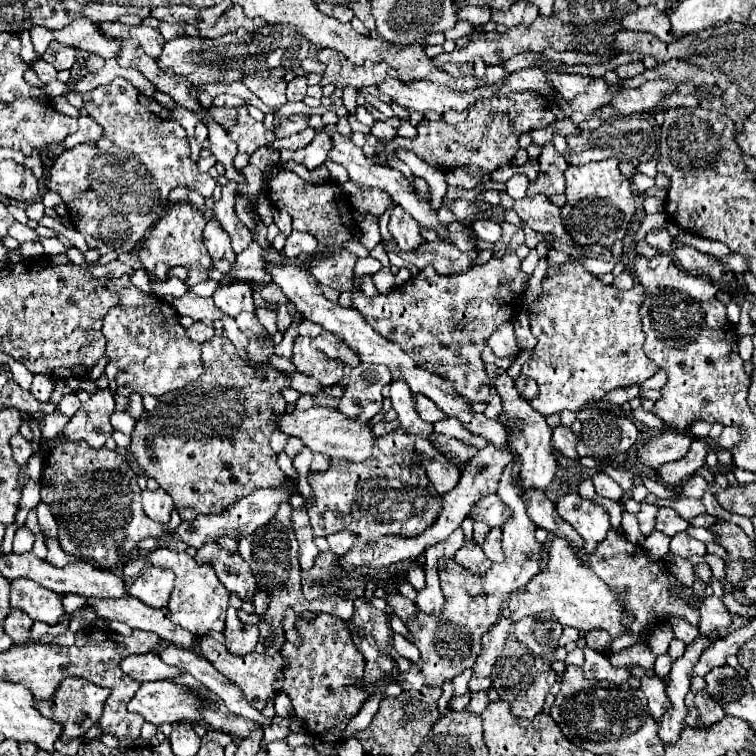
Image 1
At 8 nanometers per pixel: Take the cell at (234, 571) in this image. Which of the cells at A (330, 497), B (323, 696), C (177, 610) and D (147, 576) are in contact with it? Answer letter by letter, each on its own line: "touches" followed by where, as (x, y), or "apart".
A: apart
B: apart
C: touches (215, 573)
D: apart

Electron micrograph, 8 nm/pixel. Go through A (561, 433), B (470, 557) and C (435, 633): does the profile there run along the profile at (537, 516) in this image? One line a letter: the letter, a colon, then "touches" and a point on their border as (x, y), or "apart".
A: apart
B: apart
C: touches (526, 509)

